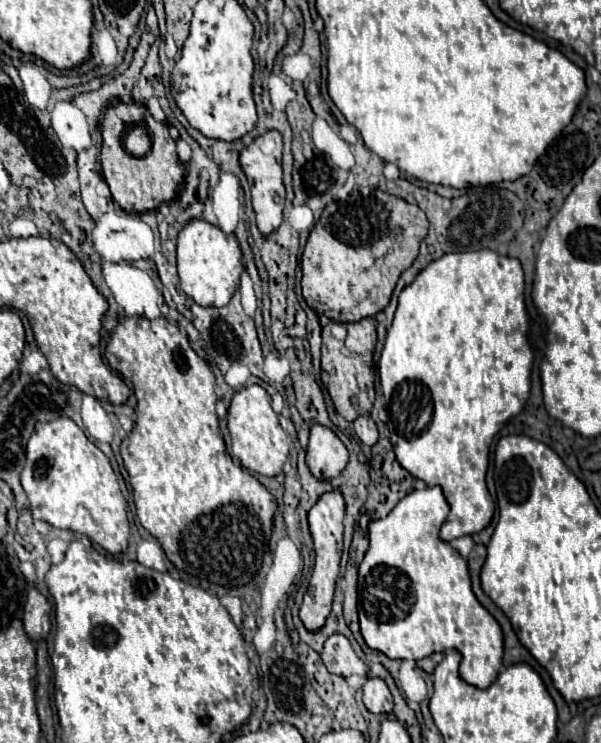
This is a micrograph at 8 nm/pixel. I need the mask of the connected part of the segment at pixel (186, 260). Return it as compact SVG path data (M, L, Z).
M192 220L178 234L180 288L200 306L222 308L230 302L244 272L244 258L234 234L224 234L206 220Z

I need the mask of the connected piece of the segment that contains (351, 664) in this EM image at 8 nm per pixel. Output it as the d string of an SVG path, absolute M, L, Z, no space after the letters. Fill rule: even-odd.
M332 634L324 642L322 660L330 672L336 672L340 676L366 676L368 666L356 656L350 640L344 634Z

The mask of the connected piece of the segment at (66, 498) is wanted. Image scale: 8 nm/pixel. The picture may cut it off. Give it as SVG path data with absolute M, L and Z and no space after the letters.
M66 416L46 424L36 424L26 448L22 486L32 504L32 516L54 528L86 534L108 554L122 554L128 548L130 526L126 500L120 492L110 460L86 438L86 434Z

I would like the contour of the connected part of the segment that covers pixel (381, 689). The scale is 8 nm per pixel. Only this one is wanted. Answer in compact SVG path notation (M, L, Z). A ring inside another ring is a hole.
M366 678L362 692L364 692L364 704L370 712L380 712L384 716L390 716L390 710L394 706L392 694L382 678Z

